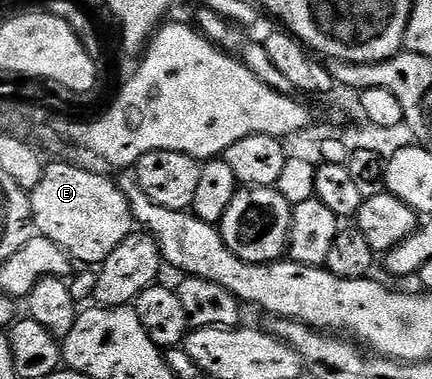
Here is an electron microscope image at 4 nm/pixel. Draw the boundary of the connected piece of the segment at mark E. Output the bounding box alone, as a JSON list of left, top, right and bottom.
[30,161,134,267]

